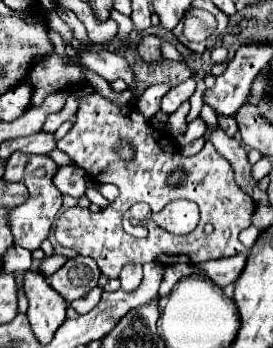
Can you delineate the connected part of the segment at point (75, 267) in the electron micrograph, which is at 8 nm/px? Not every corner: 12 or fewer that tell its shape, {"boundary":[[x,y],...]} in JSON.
{"boundary":[[91,257],[69,259],[47,281],[65,301],[83,299],[101,273]]}

